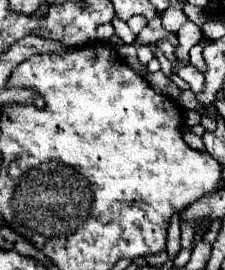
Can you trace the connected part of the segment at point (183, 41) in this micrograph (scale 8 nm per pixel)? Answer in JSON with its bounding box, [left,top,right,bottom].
[175,20,202,65]

